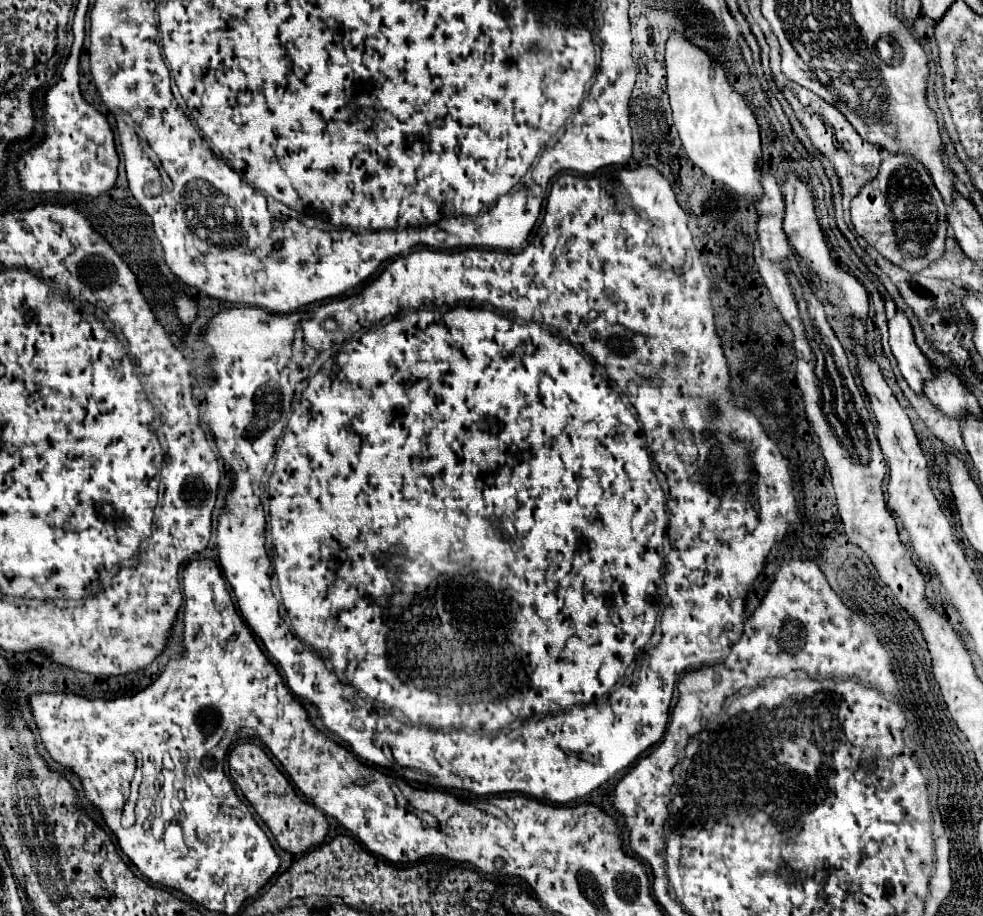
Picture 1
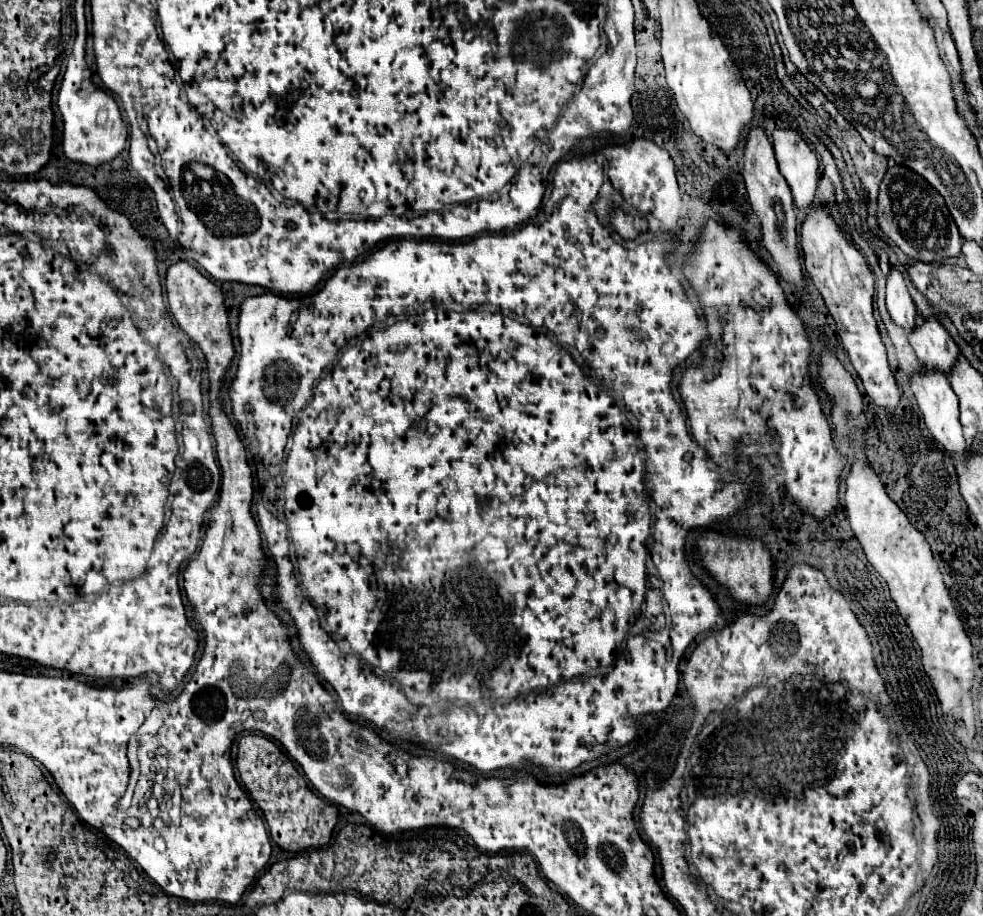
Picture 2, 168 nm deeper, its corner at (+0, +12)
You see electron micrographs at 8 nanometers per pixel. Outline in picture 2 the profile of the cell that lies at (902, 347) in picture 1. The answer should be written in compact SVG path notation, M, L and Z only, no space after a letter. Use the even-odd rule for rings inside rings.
M891 266L891 272L887 276L887 310L895 324L905 328L907 332L915 326L915 304L907 292L907 284L903 280L903 274Z

